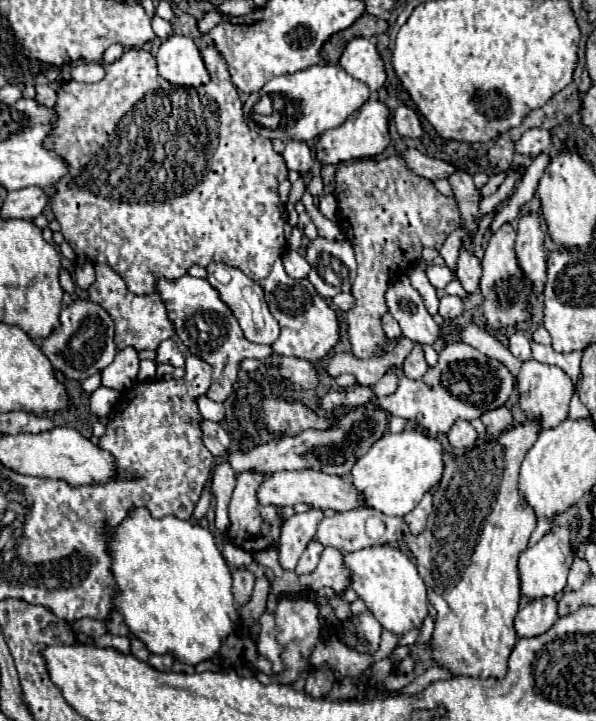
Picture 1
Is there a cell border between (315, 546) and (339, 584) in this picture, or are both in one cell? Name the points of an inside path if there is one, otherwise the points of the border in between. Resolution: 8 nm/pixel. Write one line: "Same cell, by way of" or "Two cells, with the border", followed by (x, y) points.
Two cells, with the border (298, 575), (313, 572), (313, 570), (315, 570), (315, 568), (318, 566), (319, 560), (321, 559), (321, 554), (325, 551), (326, 547)

